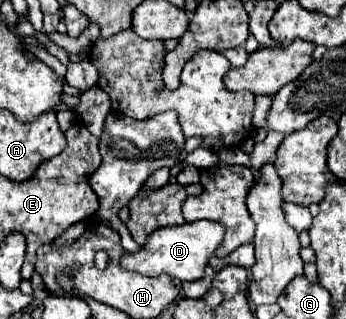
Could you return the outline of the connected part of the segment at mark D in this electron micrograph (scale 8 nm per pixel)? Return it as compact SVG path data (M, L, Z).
M192 221L178 227L162 227L148 237L148 243L138 253L126 253L122 257L122 267L130 271L138 271L150 277L158 277L162 273L180 279L180 281L198 281L204 277L204 269L208 267L210 257L224 241L224 225L216 221Z

